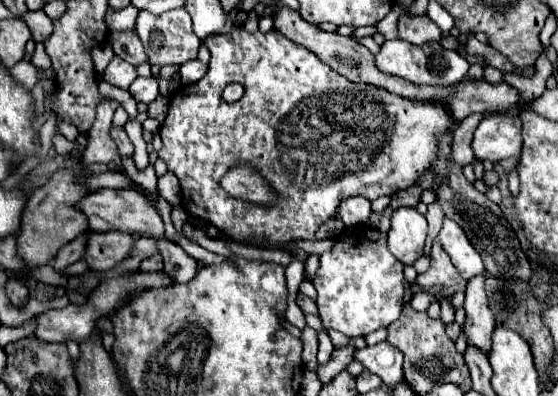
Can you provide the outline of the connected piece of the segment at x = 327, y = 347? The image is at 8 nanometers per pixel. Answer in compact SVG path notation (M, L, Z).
M320 331L320 333L318 333L318 339L320 339L318 365L326 365L328 359L330 359L330 355L332 355L332 351L334 351L334 345L332 345L332 341L330 341L330 337L328 337L326 331Z

